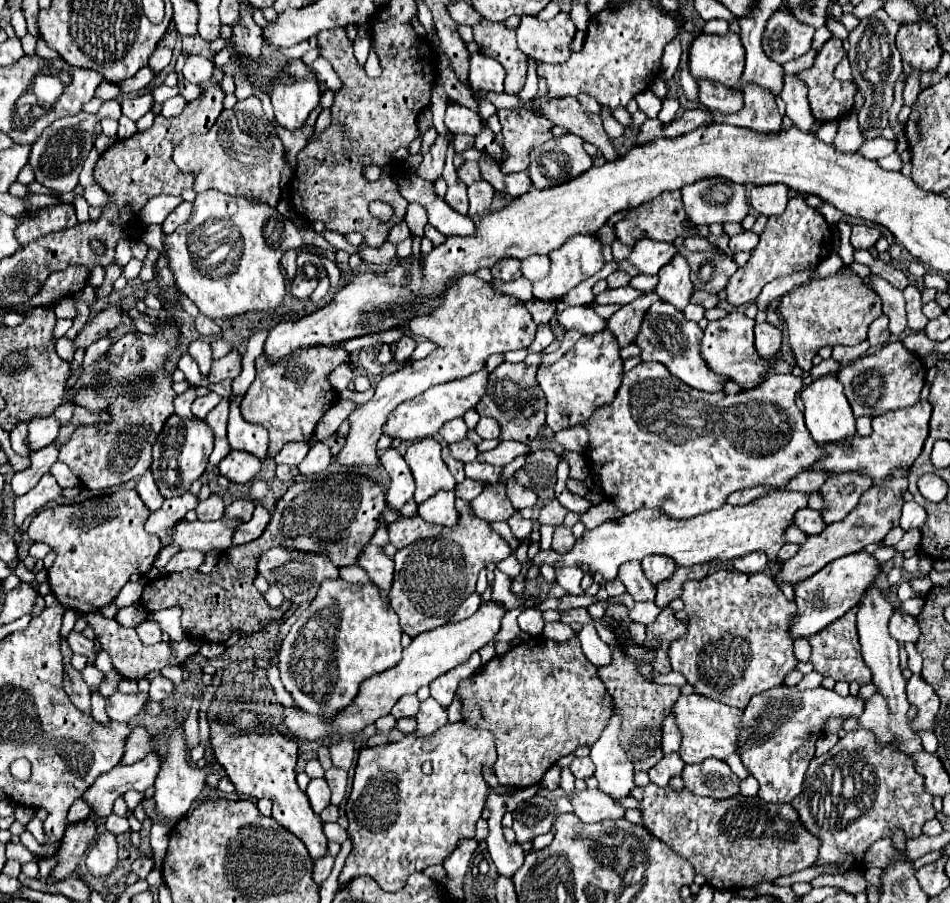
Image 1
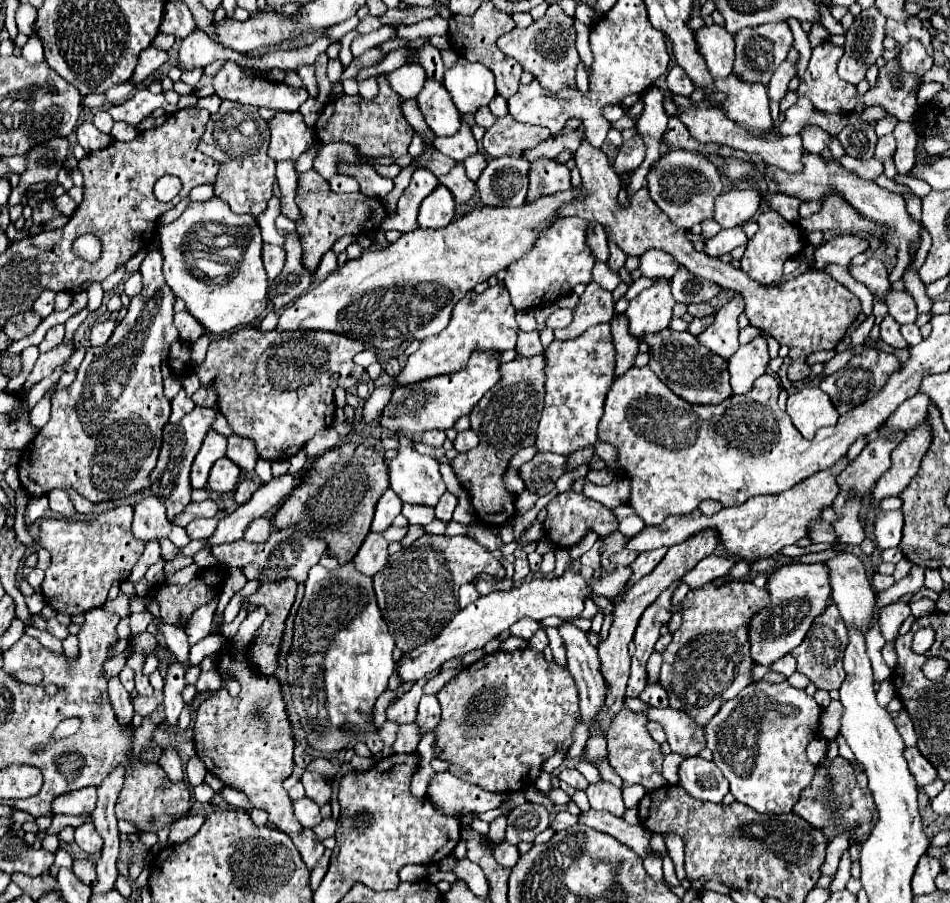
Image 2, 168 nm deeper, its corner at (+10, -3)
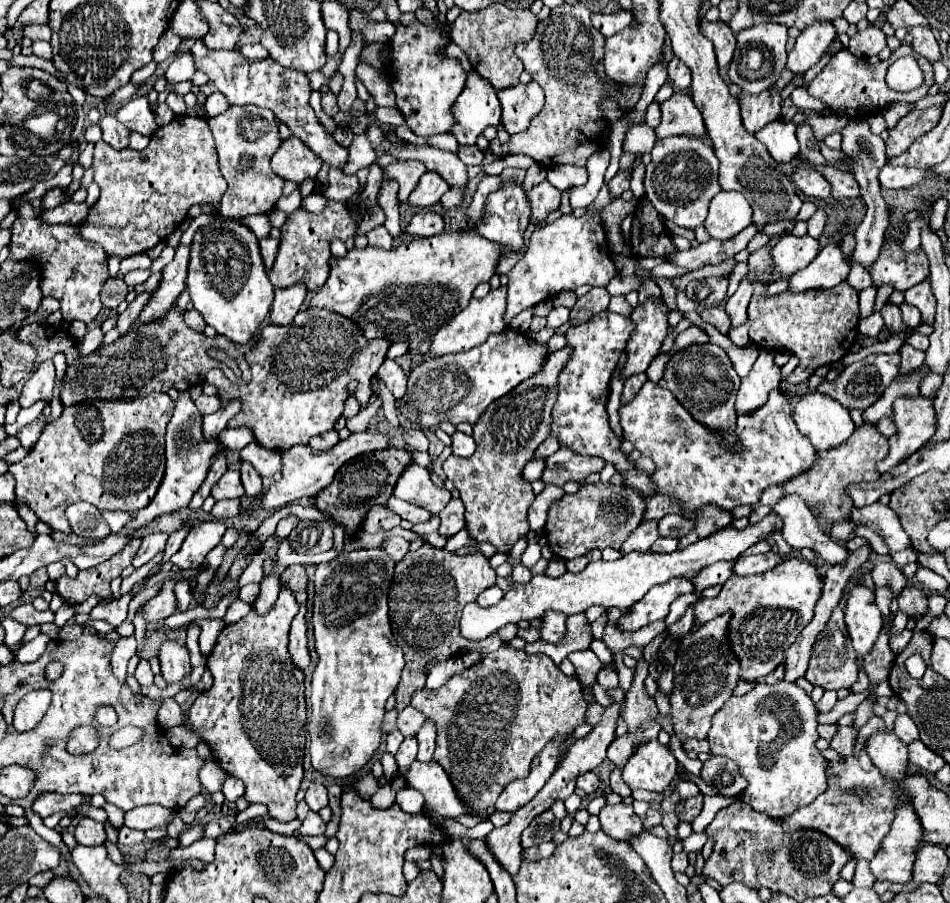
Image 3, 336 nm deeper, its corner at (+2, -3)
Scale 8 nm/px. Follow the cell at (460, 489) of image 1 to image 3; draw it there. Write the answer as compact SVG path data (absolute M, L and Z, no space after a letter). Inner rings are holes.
M452 499L446 509L440 513L442 523L440 523L440 535L446 539L456 535L460 529L464 529L464 505L460 499Z

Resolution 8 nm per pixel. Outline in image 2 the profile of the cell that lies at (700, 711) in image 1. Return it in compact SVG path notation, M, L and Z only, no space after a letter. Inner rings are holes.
M630 697L624 699L624 705L632 711L646 711L650 721L660 723L664 727L672 753L678 753L682 757L692 757L698 755L702 749L706 749L704 727L696 725L696 721L688 717L688 713L672 707L646 709L646 705L640 699L630 699Z

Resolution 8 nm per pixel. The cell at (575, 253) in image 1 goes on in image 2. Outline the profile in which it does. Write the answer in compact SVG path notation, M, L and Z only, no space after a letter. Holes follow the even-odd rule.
M564 217L556 221L550 229L540 233L534 249L528 255L508 267L504 287L508 289L516 309L534 309L542 305L542 301L570 293L578 283L586 285L592 281L594 257L586 245L586 225L588 221L580 217Z

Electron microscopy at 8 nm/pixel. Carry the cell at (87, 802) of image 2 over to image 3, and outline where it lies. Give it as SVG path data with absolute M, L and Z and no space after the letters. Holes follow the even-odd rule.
M42 793L32 803L34 813L38 813L42 819L56 813L56 811L72 811L76 805L84 803L84 795L60 795L60 793Z

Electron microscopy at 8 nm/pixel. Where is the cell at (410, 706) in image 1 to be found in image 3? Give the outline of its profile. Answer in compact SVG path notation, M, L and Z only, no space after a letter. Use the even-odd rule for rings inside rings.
M406 707L398 715L398 729L404 737L412 737L412 735L418 733L418 729L424 725L424 721L426 721L424 713L416 711L414 707Z

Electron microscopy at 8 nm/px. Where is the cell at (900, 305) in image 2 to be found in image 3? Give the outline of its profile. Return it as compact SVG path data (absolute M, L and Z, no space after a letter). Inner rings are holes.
M902 303L900 309L902 309L902 321L904 321L904 325L916 329L920 325L920 311L916 307L912 307L912 305L906 305L906 303Z

